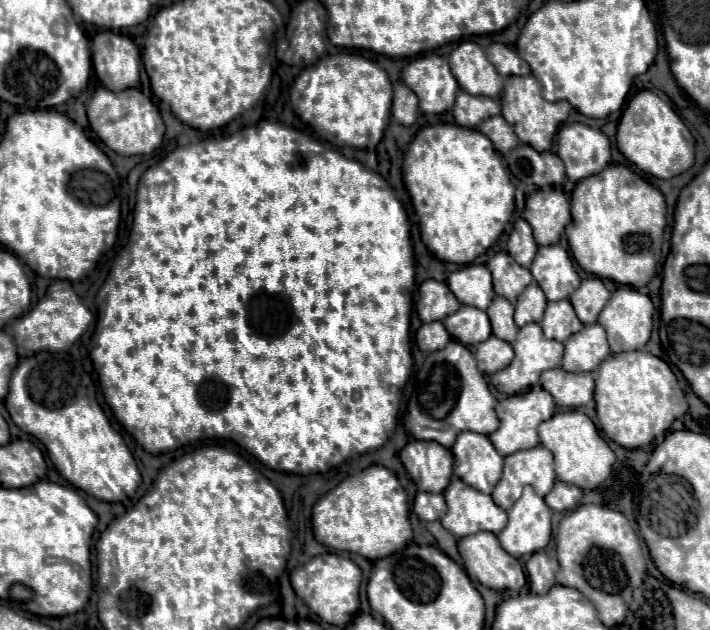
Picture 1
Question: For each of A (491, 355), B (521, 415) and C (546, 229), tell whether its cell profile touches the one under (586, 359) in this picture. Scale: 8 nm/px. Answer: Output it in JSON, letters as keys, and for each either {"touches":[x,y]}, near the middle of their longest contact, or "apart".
{"A":"apart","B":"apart","C":"apart"}

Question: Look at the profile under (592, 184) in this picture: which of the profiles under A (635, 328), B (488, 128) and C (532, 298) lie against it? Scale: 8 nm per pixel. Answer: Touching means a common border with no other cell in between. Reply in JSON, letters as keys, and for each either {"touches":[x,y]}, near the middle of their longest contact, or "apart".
{"A":{"touches":[631,287]},"B":"apart","C":"apart"}

